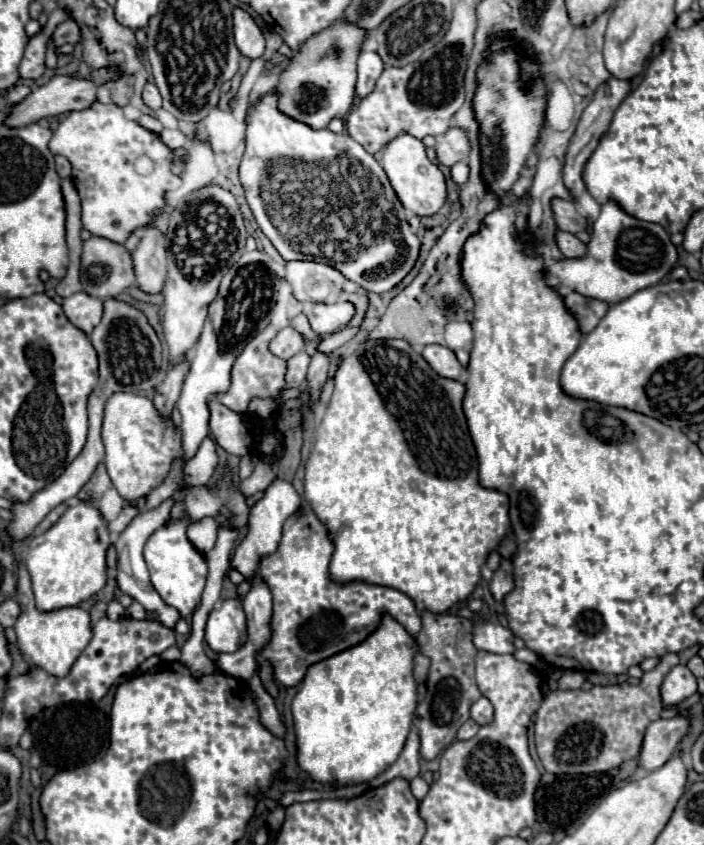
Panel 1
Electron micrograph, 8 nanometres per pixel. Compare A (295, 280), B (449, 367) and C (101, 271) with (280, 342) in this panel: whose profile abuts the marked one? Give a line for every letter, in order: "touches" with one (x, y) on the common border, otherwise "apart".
A: apart
B: apart
C: apart

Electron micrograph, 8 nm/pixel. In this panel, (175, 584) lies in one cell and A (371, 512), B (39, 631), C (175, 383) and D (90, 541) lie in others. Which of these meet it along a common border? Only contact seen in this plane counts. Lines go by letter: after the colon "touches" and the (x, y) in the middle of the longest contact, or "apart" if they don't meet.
A: apart
B: apart
C: apart
D: apart

